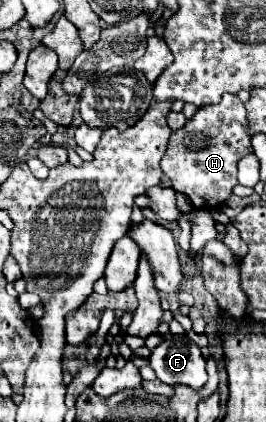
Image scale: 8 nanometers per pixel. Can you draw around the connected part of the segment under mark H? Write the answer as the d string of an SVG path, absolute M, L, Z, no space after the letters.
M226 93L220 103L200 107L182 129L172 133L162 157L162 171L172 181L172 187L184 193L196 209L218 209L228 201L232 187L238 183L238 161L250 153L250 127L244 103L238 95Z

